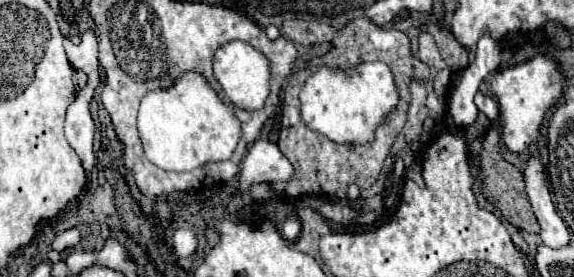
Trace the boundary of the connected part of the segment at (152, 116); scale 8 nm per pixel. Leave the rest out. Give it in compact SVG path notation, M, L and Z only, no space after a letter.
M186 72L172 88L154 90L142 98L138 112L138 132L144 152L162 170L184 172L206 162L228 160L240 140L238 118L198 72Z

